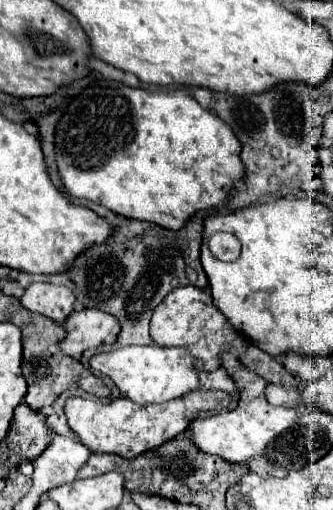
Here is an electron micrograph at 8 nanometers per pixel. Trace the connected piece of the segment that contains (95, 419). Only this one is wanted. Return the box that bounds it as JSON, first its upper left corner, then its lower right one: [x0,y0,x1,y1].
[64,390,230,458]

